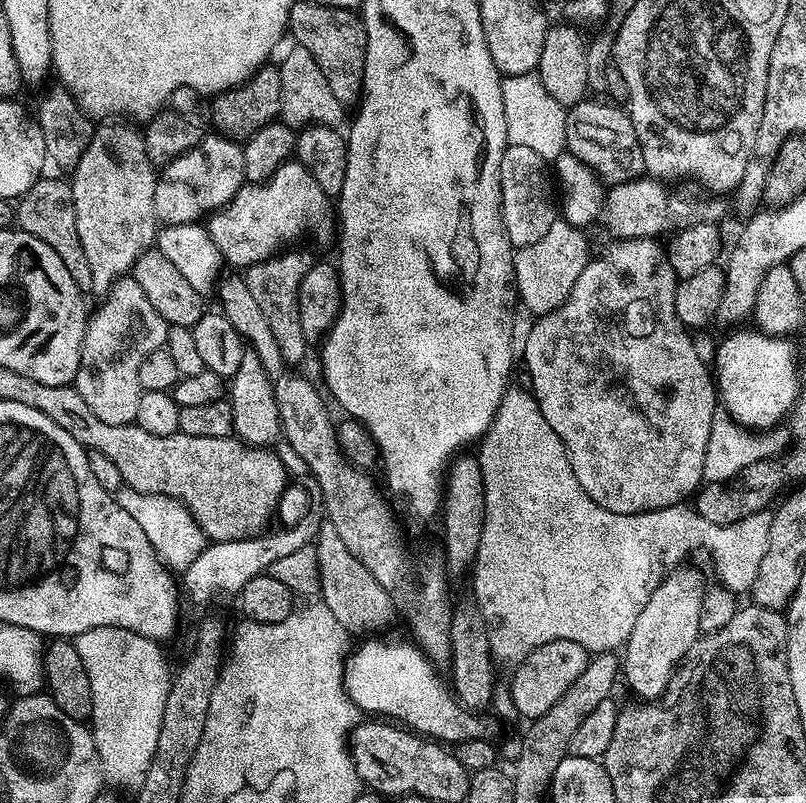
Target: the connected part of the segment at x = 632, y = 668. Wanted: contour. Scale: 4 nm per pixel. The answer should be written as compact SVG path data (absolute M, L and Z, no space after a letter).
M680 572L661 580L646 606L642 606L642 614L638 614L638 622L634 622L634 630L630 630L628 643L622 649L623 679L628 679L641 701L652 702L663 696L673 672L701 635L700 615L705 591L706 584L694 573Z

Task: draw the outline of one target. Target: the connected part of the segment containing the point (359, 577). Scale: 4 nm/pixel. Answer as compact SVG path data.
M324 522L320 525L320 531L316 533L314 547L318 554L318 570L320 571L319 599L334 614L340 627L352 632L368 632L364 634L376 634L379 628L384 628L392 620L391 604L393 597L383 586L350 554L346 542L342 542L342 534L334 530L334 526Z

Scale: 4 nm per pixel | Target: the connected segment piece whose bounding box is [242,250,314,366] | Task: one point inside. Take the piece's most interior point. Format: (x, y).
(274, 283)

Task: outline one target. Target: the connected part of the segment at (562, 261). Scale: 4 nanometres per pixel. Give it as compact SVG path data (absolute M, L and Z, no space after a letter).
M557 218L546 230L546 238L538 238L525 248L515 249L512 265L514 266L514 287L519 303L532 311L533 317L544 316L553 312L574 290L574 282L582 270L586 270L590 259L588 240L579 228L572 227L567 220Z

